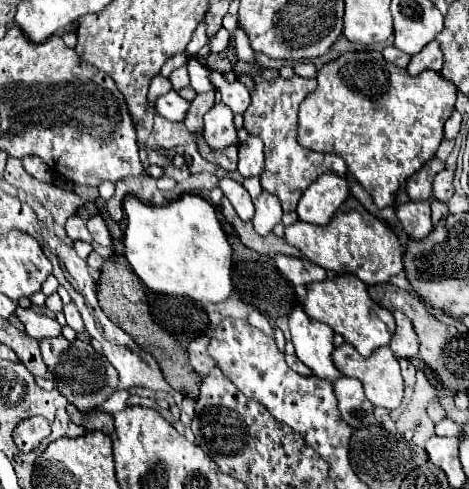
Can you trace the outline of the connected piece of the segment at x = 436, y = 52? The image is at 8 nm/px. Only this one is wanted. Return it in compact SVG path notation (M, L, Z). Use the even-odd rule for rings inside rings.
M432 41L428 49L422 49L420 53L416 53L416 57L412 57L408 65L410 75L418 75L424 69L434 69L434 71L442 69L442 51L440 51L438 41Z

